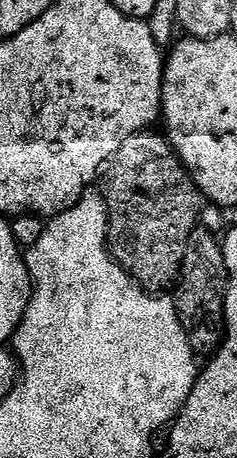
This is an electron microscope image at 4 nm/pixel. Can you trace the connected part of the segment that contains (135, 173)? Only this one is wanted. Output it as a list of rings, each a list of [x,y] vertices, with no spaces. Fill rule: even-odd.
[[[153,131],[136,133],[121,144],[119,151],[107,165],[103,196],[109,212],[107,244],[113,258],[130,273],[144,289],[165,291],[181,276],[183,255],[187,251],[187,239],[191,231],[198,228],[197,216],[201,213],[203,198],[197,185],[189,175],[185,164],[179,160],[176,151],[169,144],[168,136],[161,137]]]

